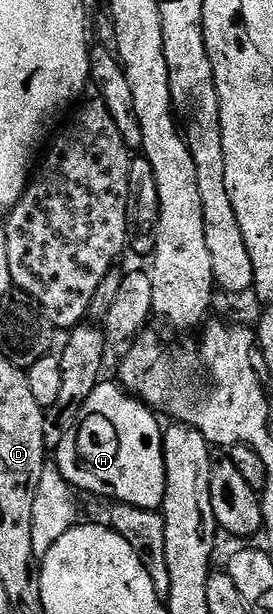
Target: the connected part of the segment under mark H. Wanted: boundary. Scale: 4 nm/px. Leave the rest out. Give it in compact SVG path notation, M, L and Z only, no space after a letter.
M100 383L94 389L94 393L87 399L86 405L82 408L80 420L77 422L76 429L67 435L62 441L62 445L55 450L55 464L59 467L59 471L63 475L63 479L67 479L74 490L85 493L94 493L97 497L114 497L114 502L123 505L134 505L140 509L160 510L163 499L165 498L165 460L163 459L163 447L161 439L163 436L163 425L160 425L158 414L154 412L150 406L136 396L130 395L120 384L106 385Z

